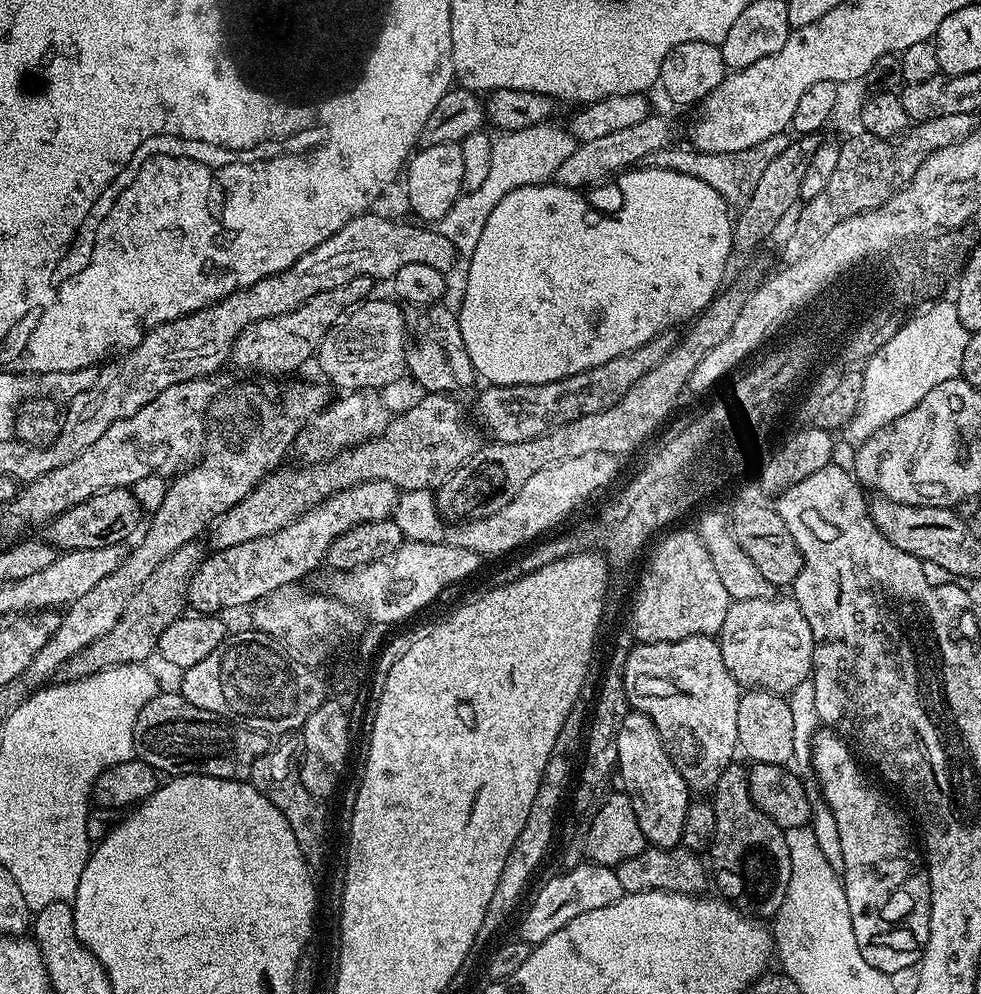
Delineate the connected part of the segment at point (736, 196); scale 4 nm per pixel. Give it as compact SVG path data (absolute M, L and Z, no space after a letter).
M787 135L771 136L766 138L766 142L758 142L758 146L750 146L750 150L738 150L737 152L727 152L726 154L714 154L713 152L697 152L691 147L673 146L650 154L643 160L645 168L661 168L662 170L674 170L678 174L688 174L690 178L698 178L706 182L733 209L739 210L746 202L750 202L750 194L754 194L754 186L762 179L762 173L766 171L766 166L786 150L790 140Z

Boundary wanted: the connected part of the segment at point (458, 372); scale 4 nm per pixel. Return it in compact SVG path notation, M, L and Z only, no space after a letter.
M443 303L429 304L419 309L413 320L411 317L406 328L406 336L410 341L406 354L406 372L424 387L425 393L460 394L456 392L471 386L476 371L470 362L470 354L466 354L466 342L462 342L460 317L453 309L451 312L444 307Z

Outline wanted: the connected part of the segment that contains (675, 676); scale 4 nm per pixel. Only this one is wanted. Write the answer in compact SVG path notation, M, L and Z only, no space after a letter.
M691 636L678 642L637 643L629 650L624 678L626 698L635 711L645 712L661 730L681 728L692 735L693 742L700 747L700 753L696 760L681 763L679 770L693 793L711 793L722 770L733 763L735 756L732 755L738 752L738 702L742 695L741 685L736 683L730 670L726 670L726 662L722 662L719 643L711 636Z

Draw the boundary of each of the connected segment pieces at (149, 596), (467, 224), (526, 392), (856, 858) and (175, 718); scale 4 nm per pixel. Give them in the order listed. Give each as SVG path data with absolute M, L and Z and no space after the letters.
M193 542L174 550L174 554L170 554L166 562L162 562L162 566L158 566L158 570L154 570L146 582L142 582L138 594L126 602L126 610L122 610L122 618L118 618L110 634L102 634L102 638L90 642L90 646L84 650L78 650L74 658L70 658L57 670L55 679L60 682L81 680L114 666L145 663L149 659L147 656L156 652L156 643L158 638L162 638L162 630L166 630L166 626L170 626L170 622L179 616L185 615L188 583L206 559L206 552L198 545Z
M549 122L530 126L526 130L501 135L501 140L497 139L493 143L490 174L482 181L482 186L478 186L478 190L473 192L461 194L454 206L450 206L450 210L446 210L444 217L438 221L438 231L450 238L457 253L470 254L474 246L478 246L482 238L482 229L486 226L486 218L490 218L494 206L498 206L498 202L502 202L502 198L506 198L510 190L551 181L558 166L562 166L562 162L566 162L566 158L574 154L577 140L563 127L555 128L554 125L555 123Z
M671 331L661 332L650 338L642 346L622 354L618 358L610 358L610 362L602 362L602 366L594 366L590 370L582 370L578 374L570 374L566 378L558 378L554 382L541 384L493 384L485 387L485 392L476 400L475 423L481 429L493 432L495 439L501 444L510 442L526 442L530 438L538 438L558 426L566 426L566 422L574 422L577 418L586 418L588 414L599 414L602 410L610 410L614 402L618 402L666 354L674 347Z
M820 730L815 733L813 738L813 766L820 789L822 789L822 795L826 803L829 804L829 808L834 814L834 821L837 822L838 826L839 841L842 846L842 862L844 863L842 871L844 897L850 906L850 918L854 926L854 938L858 942L858 950L862 950L862 958L866 958L866 962L870 962L870 966L889 974L897 974L896 972L904 972L907 968L915 969L919 965L920 955L924 953L924 947L928 941L928 935L930 934L930 882L928 881L928 870L921 849L917 845L916 848L912 845L912 836L908 833L903 818L896 813L895 806L868 781L867 774L860 772L855 759L857 760L857 757L854 755L853 749L846 743L845 737L839 733L831 730Z
M161 691L138 714L134 730L135 755L145 760L157 773L173 776L209 776L223 780L247 781L254 762L272 746L263 732L234 724L222 716L198 710L179 691Z

